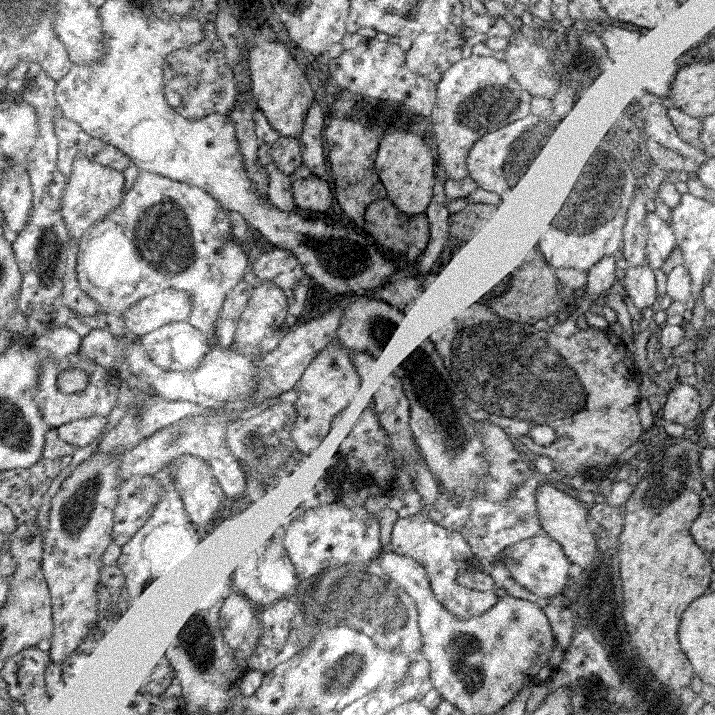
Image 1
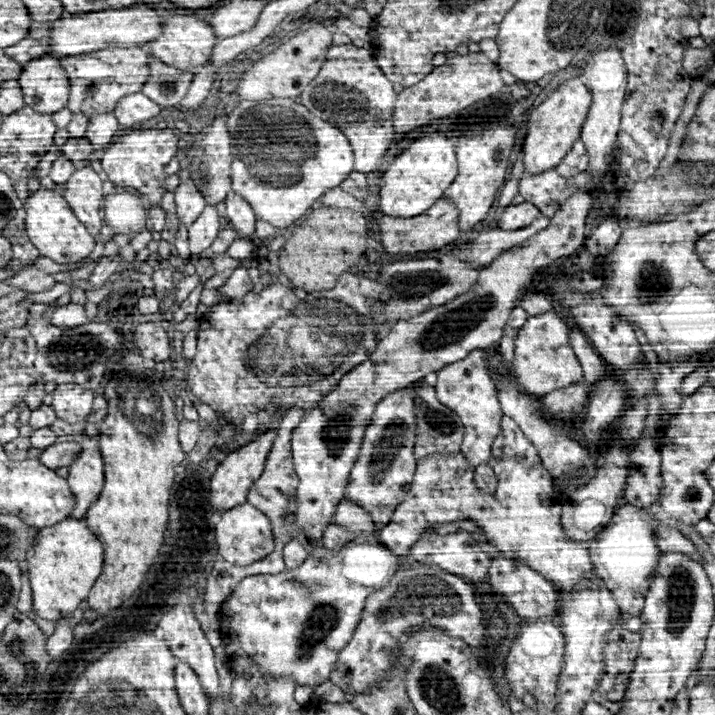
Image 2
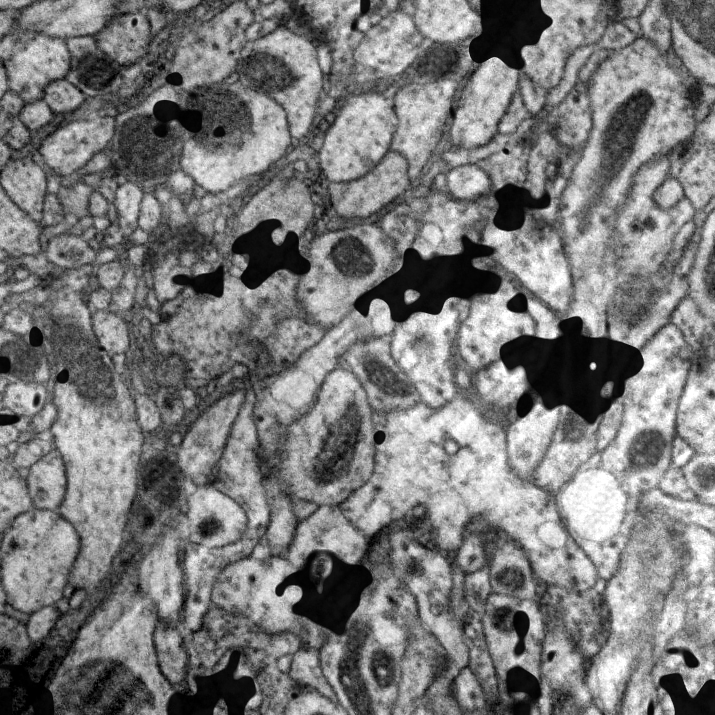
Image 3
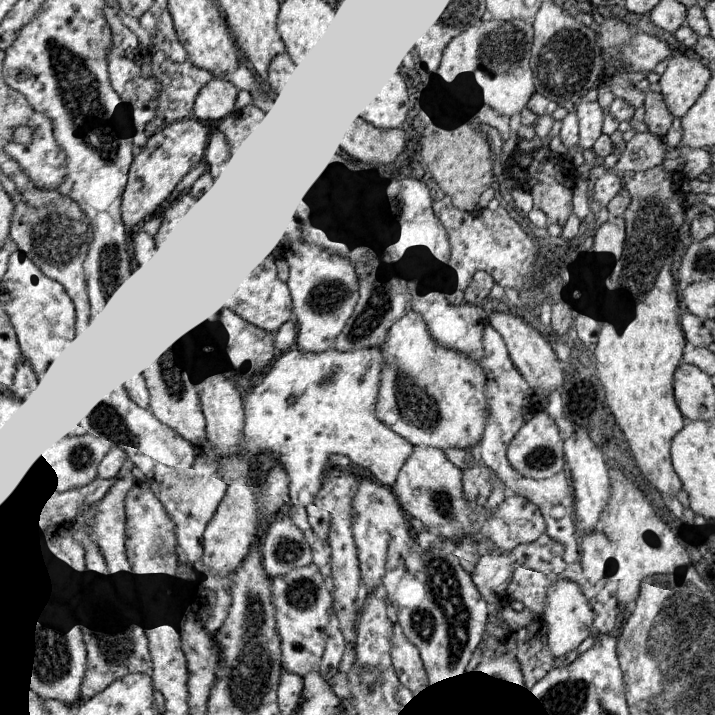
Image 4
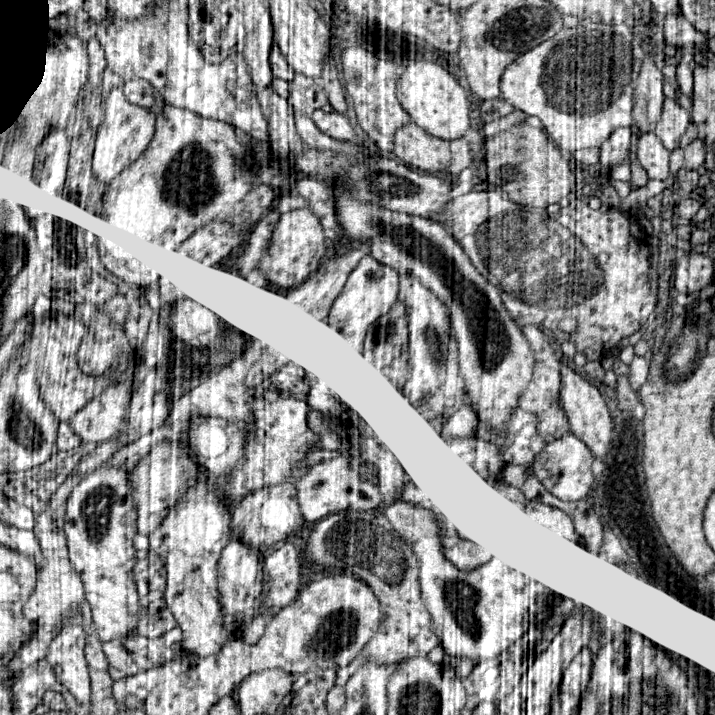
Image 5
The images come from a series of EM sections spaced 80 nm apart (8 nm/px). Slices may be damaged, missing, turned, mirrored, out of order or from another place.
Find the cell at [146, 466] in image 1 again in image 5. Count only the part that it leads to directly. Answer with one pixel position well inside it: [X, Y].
[229, 395]

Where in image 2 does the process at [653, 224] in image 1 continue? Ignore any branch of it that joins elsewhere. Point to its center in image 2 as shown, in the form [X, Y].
[188, 203]

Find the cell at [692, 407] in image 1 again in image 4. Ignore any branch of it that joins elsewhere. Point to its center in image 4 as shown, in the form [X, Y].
[608, 245]

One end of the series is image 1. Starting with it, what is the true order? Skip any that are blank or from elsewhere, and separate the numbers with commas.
1, 5, 2, 3, 4

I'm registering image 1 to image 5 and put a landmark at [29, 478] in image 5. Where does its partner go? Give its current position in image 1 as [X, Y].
[14, 481]

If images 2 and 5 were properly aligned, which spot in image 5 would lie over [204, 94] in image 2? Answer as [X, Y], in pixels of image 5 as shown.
[668, 22]

